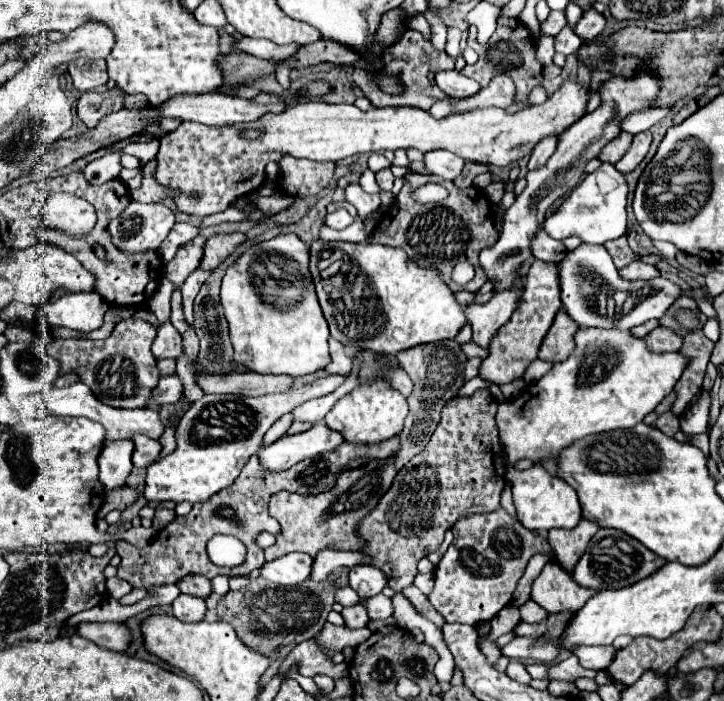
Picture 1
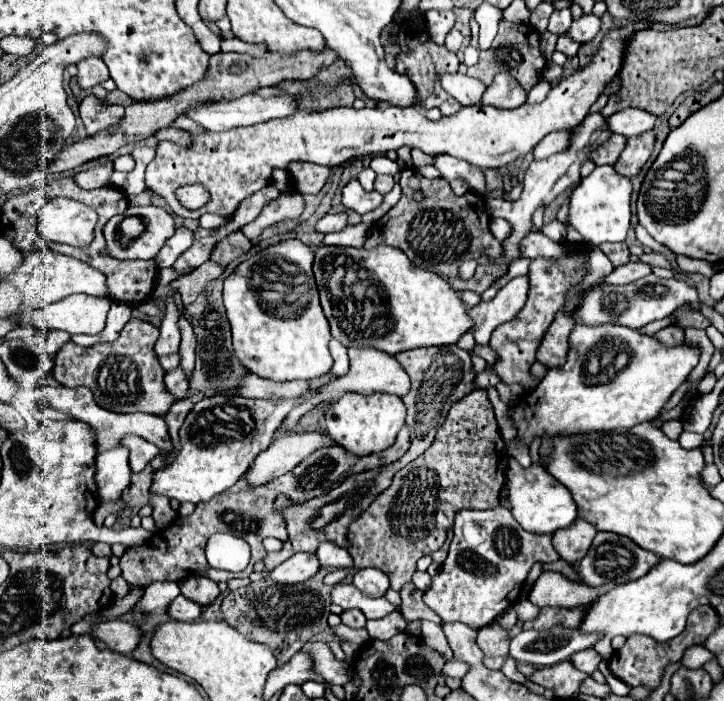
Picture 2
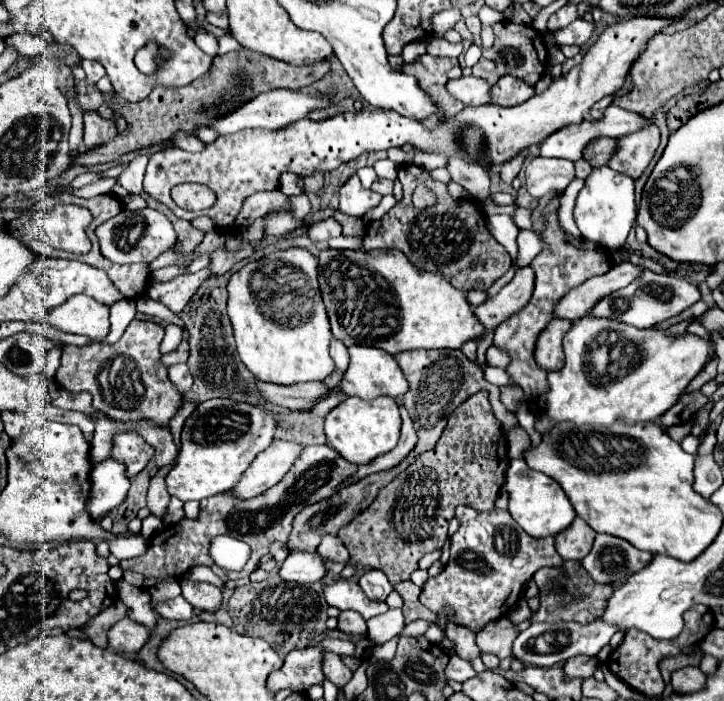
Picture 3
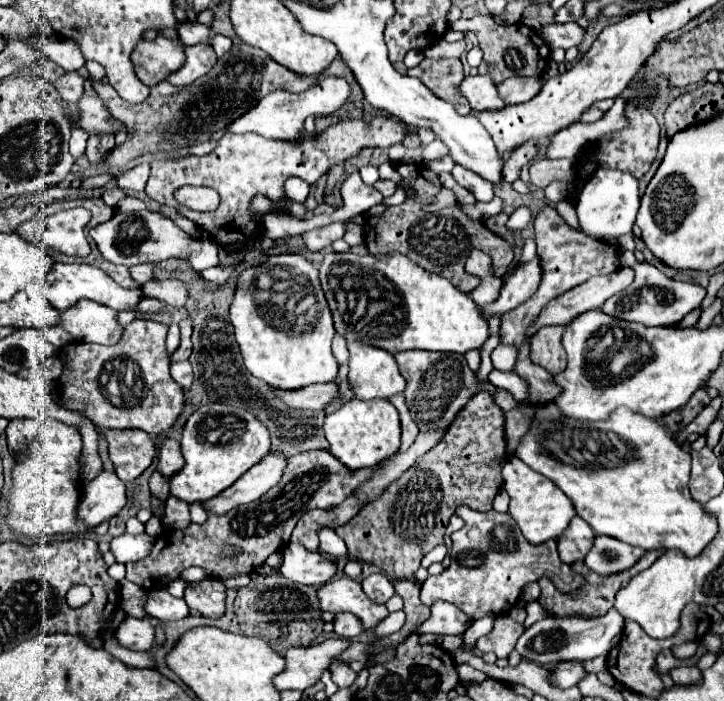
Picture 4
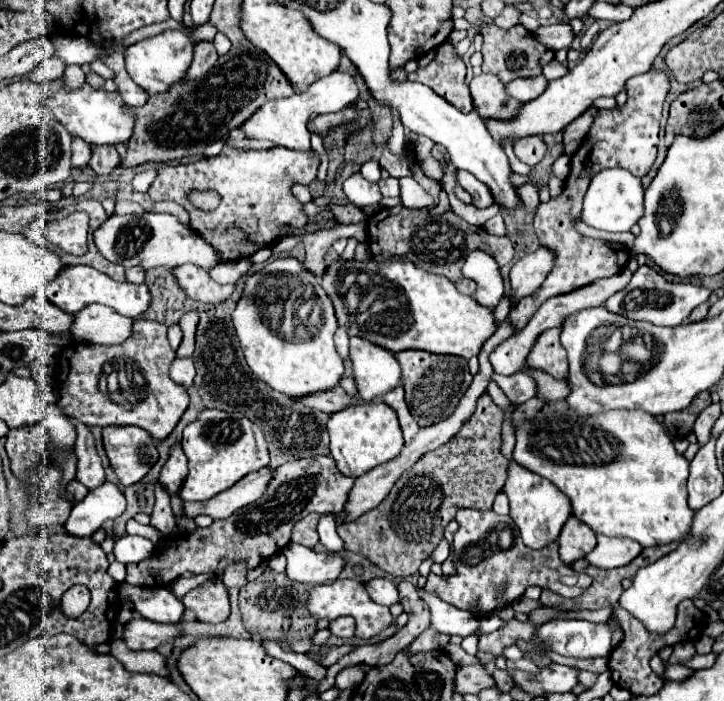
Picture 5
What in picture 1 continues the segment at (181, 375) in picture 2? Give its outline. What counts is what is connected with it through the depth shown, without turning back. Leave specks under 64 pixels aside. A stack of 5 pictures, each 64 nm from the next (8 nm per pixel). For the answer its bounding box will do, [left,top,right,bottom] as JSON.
[156,374,184,404]

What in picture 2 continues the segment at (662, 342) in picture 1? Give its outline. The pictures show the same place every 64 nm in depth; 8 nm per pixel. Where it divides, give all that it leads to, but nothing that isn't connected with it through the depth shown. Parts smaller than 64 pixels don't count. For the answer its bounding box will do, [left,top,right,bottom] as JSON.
[656,326,684,346]

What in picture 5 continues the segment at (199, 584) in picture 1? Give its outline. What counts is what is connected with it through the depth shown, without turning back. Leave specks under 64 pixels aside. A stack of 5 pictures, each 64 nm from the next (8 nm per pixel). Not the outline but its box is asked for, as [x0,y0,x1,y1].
[182,578,230,624]

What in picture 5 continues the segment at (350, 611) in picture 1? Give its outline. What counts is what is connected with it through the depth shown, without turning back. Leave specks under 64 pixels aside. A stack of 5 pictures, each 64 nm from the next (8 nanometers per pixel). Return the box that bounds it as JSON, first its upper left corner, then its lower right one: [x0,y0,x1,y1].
[328,616,354,638]

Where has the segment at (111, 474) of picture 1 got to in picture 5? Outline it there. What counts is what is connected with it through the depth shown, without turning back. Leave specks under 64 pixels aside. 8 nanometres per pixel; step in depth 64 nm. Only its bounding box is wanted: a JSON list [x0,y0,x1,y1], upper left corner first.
[64,482,124,538]

